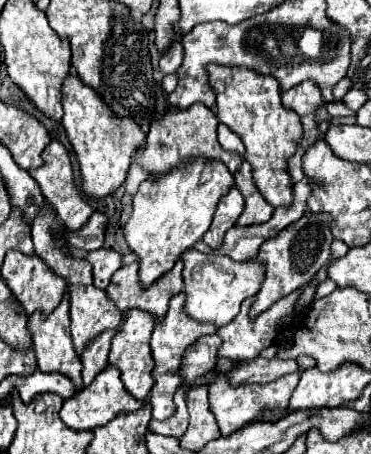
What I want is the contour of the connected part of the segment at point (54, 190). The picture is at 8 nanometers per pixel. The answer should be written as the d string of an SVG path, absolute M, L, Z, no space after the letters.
M53 139L45 151L43 151L43 165L37 167L37 169L31 169L29 175L33 175L33 179L37 179L39 187L41 187L41 193L45 195L45 199L49 199L49 203L55 207L57 211L57 217L63 221L63 225L67 227L67 231L77 231L81 229L89 217L93 215L93 207L81 197L77 185L75 185L75 177L73 177L73 165L71 165L71 159L69 159L69 151L65 149L65 145L57 139Z

